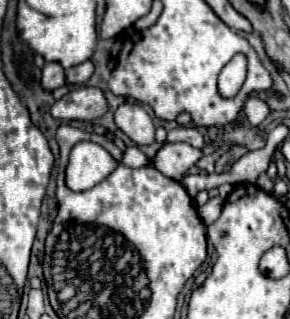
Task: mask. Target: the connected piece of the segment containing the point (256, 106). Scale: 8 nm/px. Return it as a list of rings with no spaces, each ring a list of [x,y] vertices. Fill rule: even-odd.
[[[248,97],[246,107],[244,107],[244,115],[246,115],[246,117],[252,117],[252,123],[254,123],[254,125],[260,125],[260,123],[262,123],[260,117],[268,117],[268,113],[270,113],[270,109],[268,109],[268,105],[266,105],[264,101],[260,101],[260,99],[256,99],[256,97]]]

